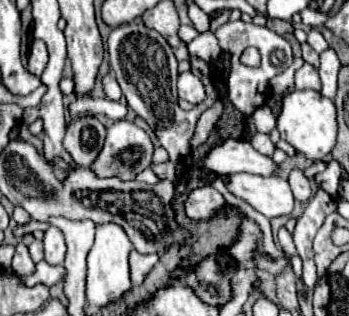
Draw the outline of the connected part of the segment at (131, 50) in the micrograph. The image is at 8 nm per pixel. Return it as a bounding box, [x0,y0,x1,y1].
[107,23,199,161]

